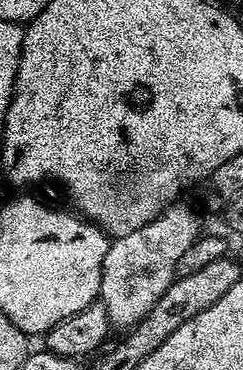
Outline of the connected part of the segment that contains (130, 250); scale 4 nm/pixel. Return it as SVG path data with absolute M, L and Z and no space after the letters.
M175 203L153 220L129 235L115 238L104 257L101 271L100 303L108 311L111 326L137 325L177 276L179 261L200 235L195 215L183 203Z

